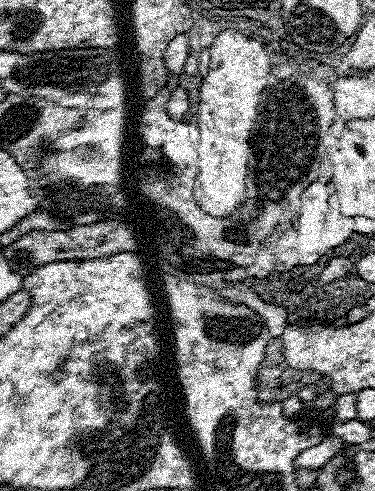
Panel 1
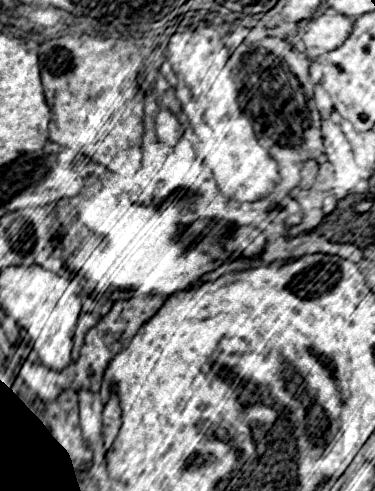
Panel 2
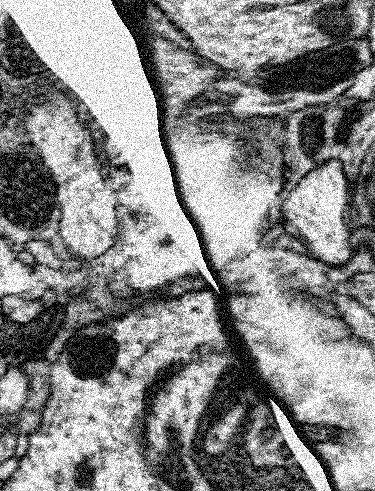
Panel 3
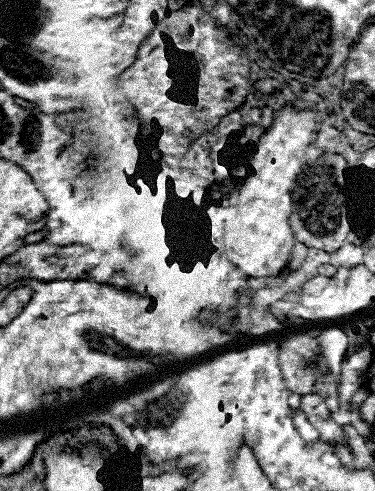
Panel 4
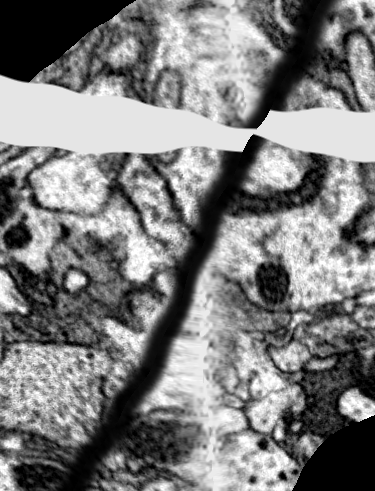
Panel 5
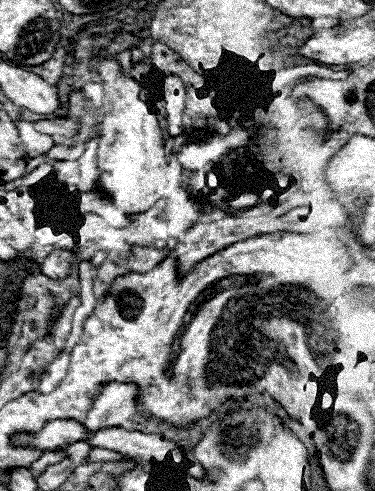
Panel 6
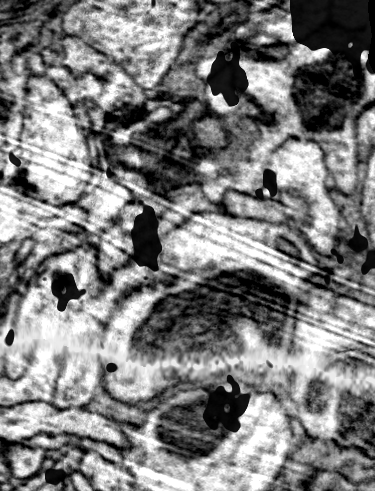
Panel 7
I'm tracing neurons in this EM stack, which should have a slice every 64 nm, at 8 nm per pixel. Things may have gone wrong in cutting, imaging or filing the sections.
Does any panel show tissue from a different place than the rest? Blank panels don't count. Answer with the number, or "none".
none

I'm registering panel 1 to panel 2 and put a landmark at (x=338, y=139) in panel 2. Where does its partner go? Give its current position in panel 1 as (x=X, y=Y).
(x=318, y=210)

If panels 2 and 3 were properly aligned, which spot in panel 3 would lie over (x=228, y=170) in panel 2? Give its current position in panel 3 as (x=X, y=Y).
(x=100, y=214)

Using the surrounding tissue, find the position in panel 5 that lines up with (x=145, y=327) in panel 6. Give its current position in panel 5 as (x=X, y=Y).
(x=278, y=254)

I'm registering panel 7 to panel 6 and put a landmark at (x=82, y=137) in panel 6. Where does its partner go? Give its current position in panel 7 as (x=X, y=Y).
(x=5, y=129)

